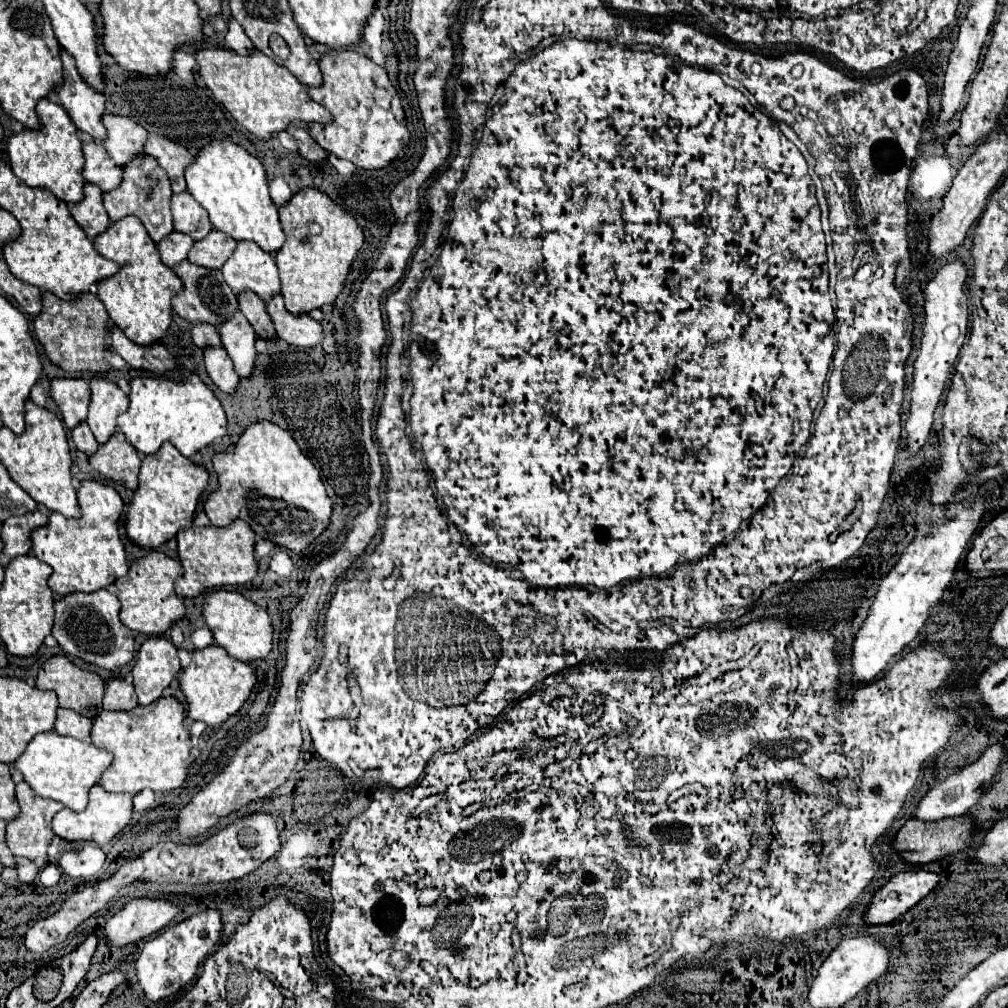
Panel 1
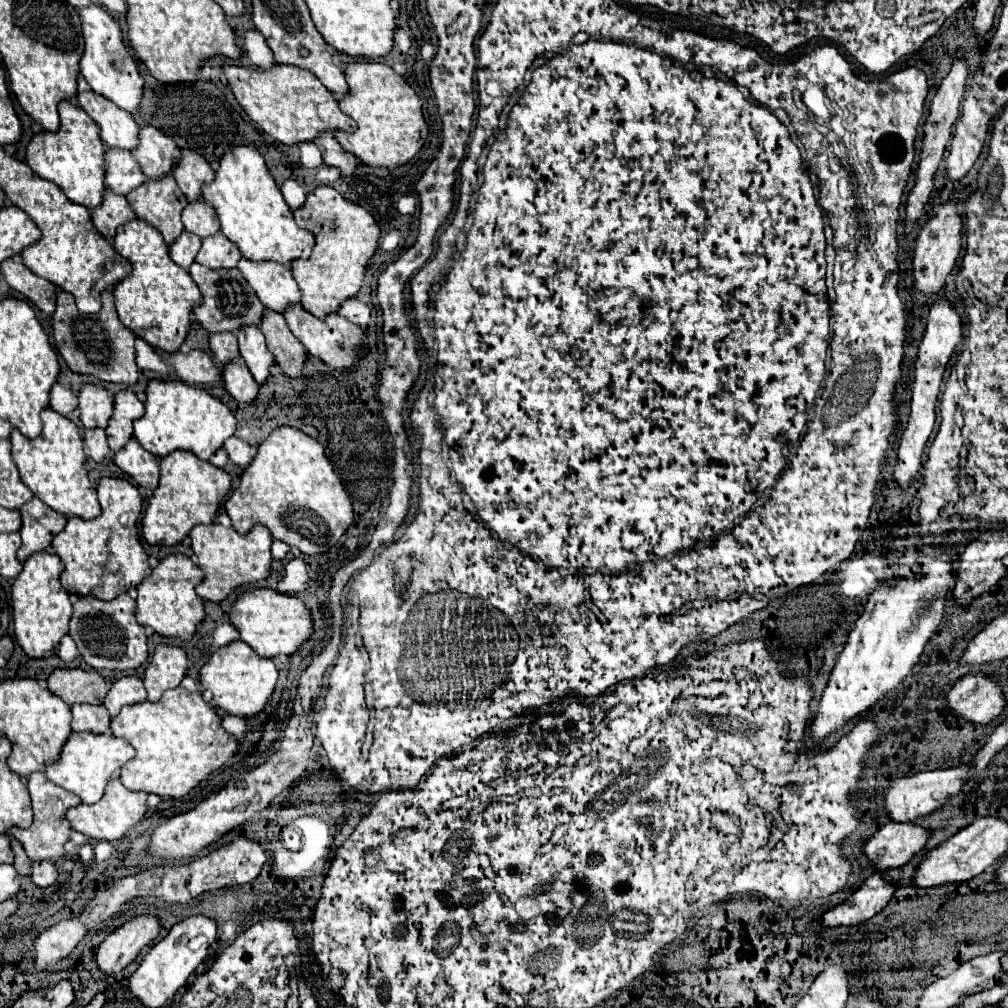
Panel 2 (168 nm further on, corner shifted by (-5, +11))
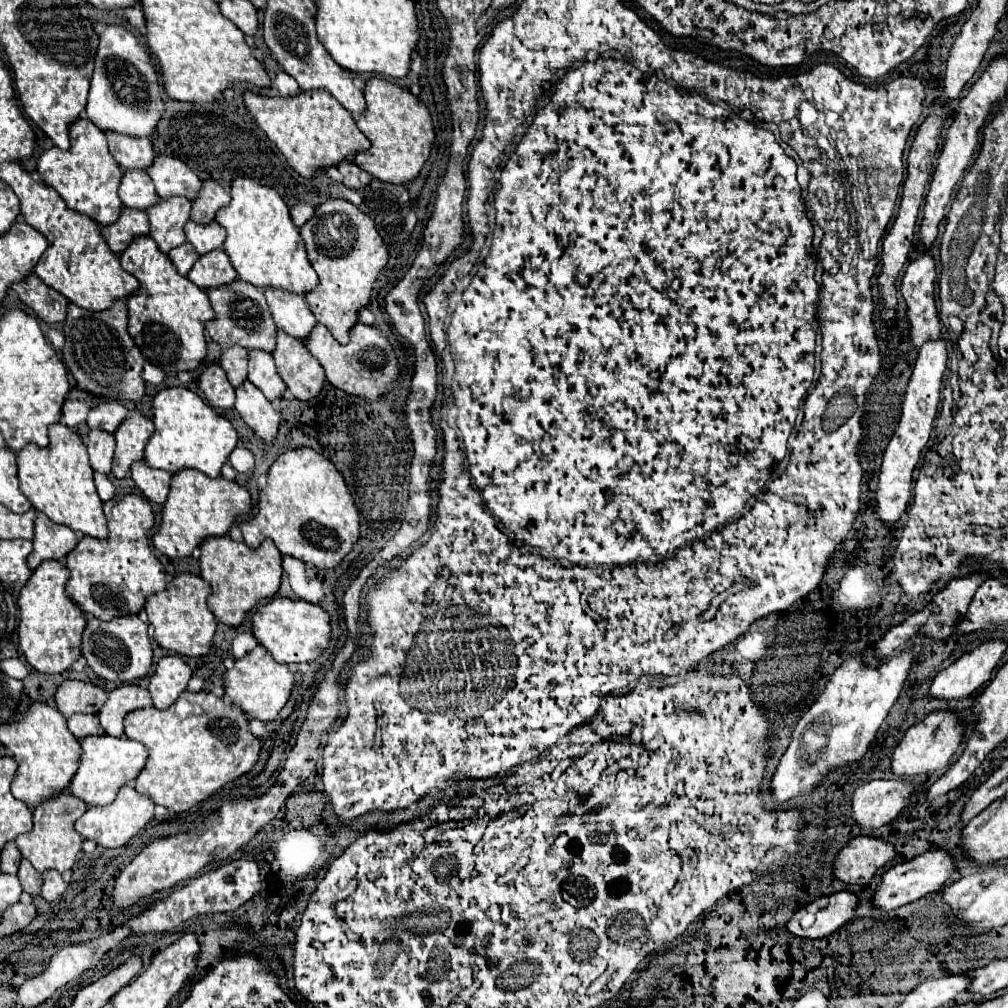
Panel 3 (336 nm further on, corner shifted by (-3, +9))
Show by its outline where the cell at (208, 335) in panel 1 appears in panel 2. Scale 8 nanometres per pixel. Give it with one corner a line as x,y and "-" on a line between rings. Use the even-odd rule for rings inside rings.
214,333
214,335
210,335
210,349
222,365
228,365
236,357
240,357
238,341
236,341
234,333

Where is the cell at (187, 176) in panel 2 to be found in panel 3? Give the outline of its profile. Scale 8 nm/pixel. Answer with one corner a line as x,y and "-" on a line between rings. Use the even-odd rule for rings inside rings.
202,181
202,187
198,195
190,201
192,203
192,221
196,223
210,223
214,221
214,215
218,207
224,207
224,203
230,201
230,195
224,191
224,187
216,181

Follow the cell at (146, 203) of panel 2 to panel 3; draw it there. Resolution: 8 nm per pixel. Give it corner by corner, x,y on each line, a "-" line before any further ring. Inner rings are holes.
174,195
168,199
160,199
156,205
146,209
150,221
150,237
156,241
162,253
182,245
184,237
184,223
190,219
190,201
186,197

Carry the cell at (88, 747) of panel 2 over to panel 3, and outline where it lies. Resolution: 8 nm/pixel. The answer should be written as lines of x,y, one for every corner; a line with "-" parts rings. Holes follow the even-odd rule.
100,735
100,737
86,737
80,741
82,753
78,759
78,771
74,773
68,791
82,799
88,805
108,805
114,801
118,789
134,781
142,767
146,765
146,747
138,741
130,741
124,737
110,737
110,735

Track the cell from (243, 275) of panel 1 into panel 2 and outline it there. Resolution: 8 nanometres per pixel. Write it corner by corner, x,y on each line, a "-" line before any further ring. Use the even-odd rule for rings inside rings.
242,259
238,269
244,273
262,305
270,311
284,313
288,307
300,303
300,289
288,267
278,263
254,263

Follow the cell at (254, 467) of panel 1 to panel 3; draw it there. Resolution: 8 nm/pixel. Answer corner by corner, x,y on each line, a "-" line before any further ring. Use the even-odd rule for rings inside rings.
298,447
298,449
286,449
270,465
268,483
258,495
258,513
248,519
242,519
240,531
248,547
258,547
258,543
262,543
264,539
272,539
280,549
280,553
296,557
314,567
328,569
336,567
350,553
354,541
360,535
360,515
354,507
344,477
336,471
334,463
310,447

